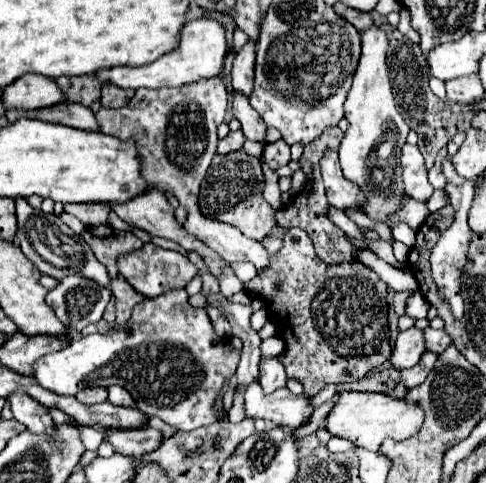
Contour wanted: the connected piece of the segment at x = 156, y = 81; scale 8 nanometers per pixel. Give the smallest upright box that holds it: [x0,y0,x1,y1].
[95,18,227,90]

